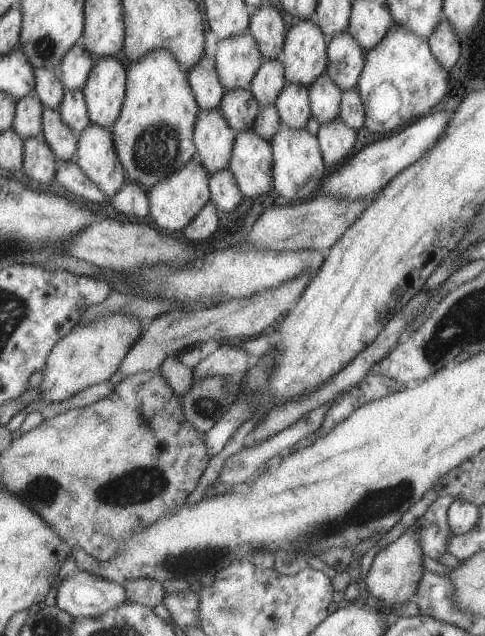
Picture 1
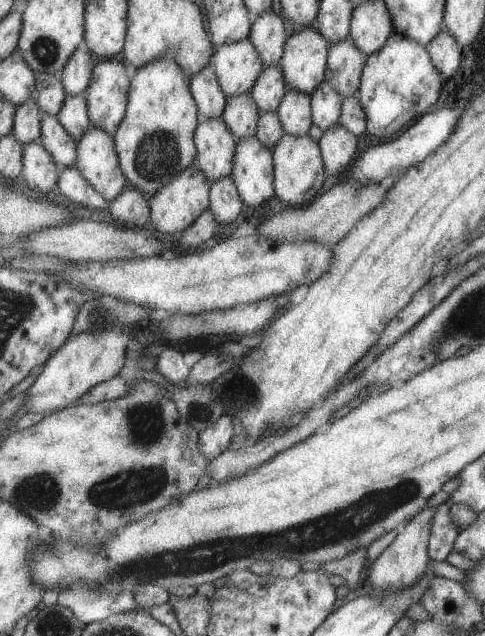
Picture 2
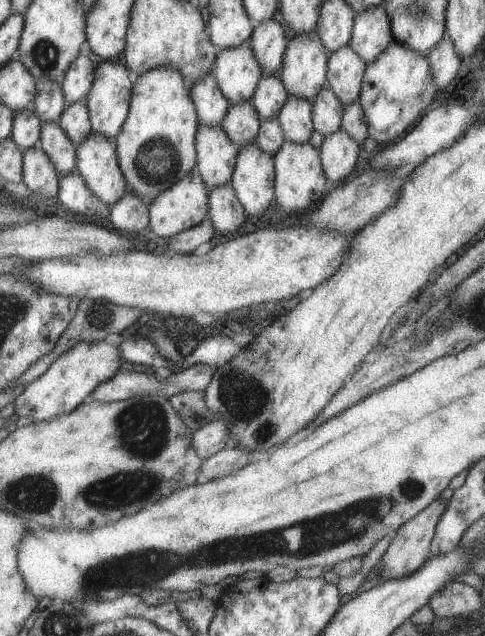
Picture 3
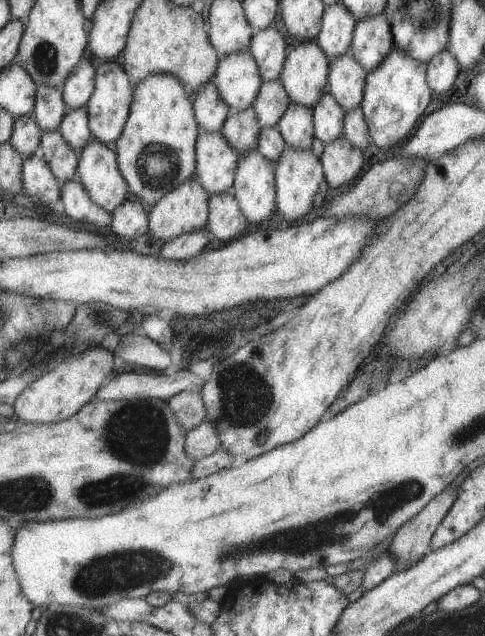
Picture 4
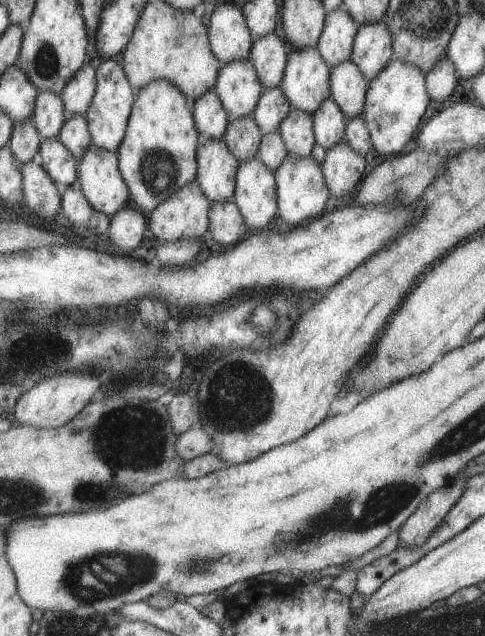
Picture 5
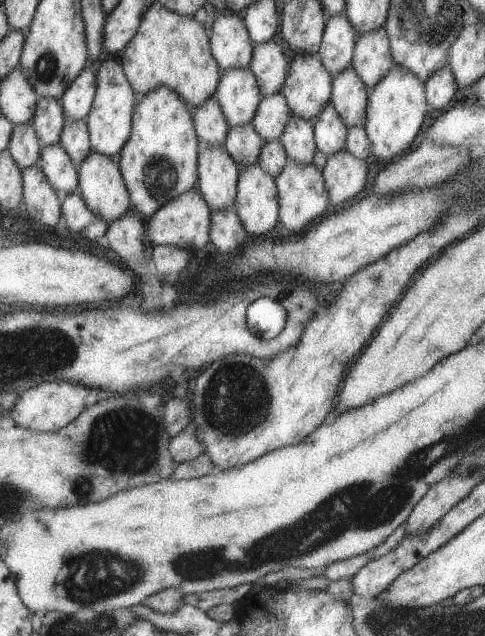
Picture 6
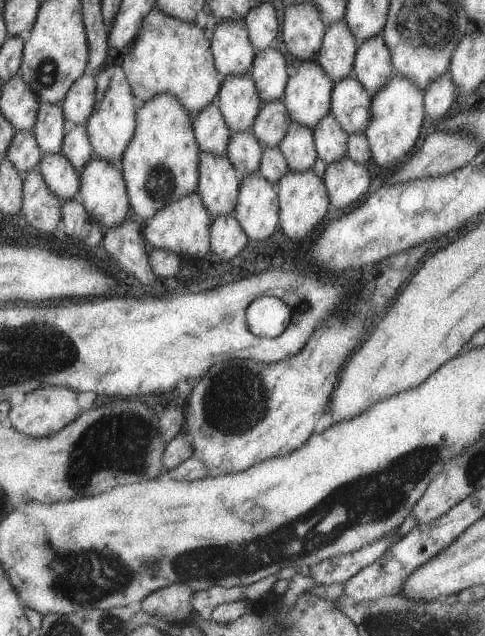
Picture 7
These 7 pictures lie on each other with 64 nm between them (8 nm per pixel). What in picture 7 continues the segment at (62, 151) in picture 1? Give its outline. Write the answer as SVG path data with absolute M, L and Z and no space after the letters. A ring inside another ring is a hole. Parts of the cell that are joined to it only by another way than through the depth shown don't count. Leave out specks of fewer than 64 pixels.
M61 151L42 153L37 171L43 177L47 188L61 202L78 197L78 170L75 170Z

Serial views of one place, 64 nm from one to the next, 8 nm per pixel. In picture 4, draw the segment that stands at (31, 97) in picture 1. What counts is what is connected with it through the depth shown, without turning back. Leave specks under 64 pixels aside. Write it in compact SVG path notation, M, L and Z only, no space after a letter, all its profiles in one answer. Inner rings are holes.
M24 114L14 118L10 139L11 146L22 156L30 157L39 153L42 130L32 114Z

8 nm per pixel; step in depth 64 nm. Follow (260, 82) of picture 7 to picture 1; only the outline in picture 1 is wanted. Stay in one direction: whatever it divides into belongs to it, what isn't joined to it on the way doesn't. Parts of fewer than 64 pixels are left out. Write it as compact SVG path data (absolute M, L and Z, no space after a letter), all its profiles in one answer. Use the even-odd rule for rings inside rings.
M271 3L253 8L247 30L252 34L263 59L280 57L285 38L285 24Z

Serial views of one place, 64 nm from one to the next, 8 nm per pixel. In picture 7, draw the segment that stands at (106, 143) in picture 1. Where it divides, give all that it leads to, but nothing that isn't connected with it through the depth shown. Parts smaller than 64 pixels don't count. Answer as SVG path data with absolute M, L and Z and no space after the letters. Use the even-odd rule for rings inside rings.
M93 156L91 160L88 160L83 165L78 175L79 188L77 198L85 207L87 214L103 230L118 225L122 220L131 216L130 204L128 203L122 172L117 170L110 162Z

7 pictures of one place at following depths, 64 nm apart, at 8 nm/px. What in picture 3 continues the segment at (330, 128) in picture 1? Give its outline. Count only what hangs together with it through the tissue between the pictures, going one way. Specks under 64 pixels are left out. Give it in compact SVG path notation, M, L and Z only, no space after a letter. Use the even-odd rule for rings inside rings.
M341 128L324 136L319 152L325 178L331 182L343 182L343 178L353 170L358 150L358 142Z

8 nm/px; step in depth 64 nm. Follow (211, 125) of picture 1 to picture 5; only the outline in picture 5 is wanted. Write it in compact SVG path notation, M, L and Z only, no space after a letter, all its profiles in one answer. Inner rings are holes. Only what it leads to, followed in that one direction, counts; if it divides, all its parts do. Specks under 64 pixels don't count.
M197 137L195 179L210 203L232 198L238 163L222 138Z

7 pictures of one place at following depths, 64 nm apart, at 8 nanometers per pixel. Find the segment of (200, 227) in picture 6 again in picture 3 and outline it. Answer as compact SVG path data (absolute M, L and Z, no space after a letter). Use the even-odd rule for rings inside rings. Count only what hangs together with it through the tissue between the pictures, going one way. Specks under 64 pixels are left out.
M193 167L167 190L163 190L162 193L147 202L149 217L147 232L169 239L173 235L199 224L208 211L209 191L210 188L200 179L196 167Z

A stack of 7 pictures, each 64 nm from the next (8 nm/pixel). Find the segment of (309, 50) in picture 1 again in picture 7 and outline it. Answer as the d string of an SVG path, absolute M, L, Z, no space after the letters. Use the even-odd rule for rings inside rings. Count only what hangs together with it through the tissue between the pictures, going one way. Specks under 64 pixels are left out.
M301 61L295 74L288 77L281 96L291 121L311 130L330 110L333 81L313 61Z

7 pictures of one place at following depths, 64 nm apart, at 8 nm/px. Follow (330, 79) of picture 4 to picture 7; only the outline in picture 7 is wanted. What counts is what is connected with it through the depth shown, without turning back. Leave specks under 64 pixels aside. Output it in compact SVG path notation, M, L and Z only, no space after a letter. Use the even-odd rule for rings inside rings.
M354 76L340 78L333 83L330 111L348 135L363 133L370 119L371 95Z

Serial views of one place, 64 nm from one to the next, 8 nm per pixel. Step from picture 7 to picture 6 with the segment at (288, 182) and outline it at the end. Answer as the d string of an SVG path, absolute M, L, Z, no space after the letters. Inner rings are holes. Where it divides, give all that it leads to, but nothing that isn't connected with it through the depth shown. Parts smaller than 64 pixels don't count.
M288 158L279 174L276 174L274 183L278 204L278 226L293 233L304 231L309 228L311 222L319 220L319 216L325 212L329 204L322 171L313 163L301 164Z

